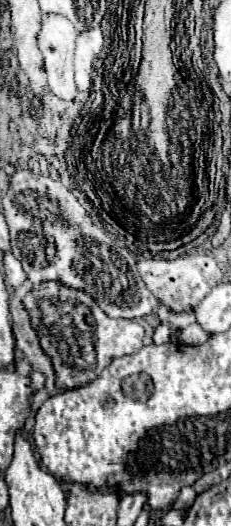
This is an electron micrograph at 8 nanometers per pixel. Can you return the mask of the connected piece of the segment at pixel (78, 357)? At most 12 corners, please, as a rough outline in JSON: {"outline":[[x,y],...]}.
{"outline":[[43,282],[23,306],[59,390],[139,352],[145,328]]}

